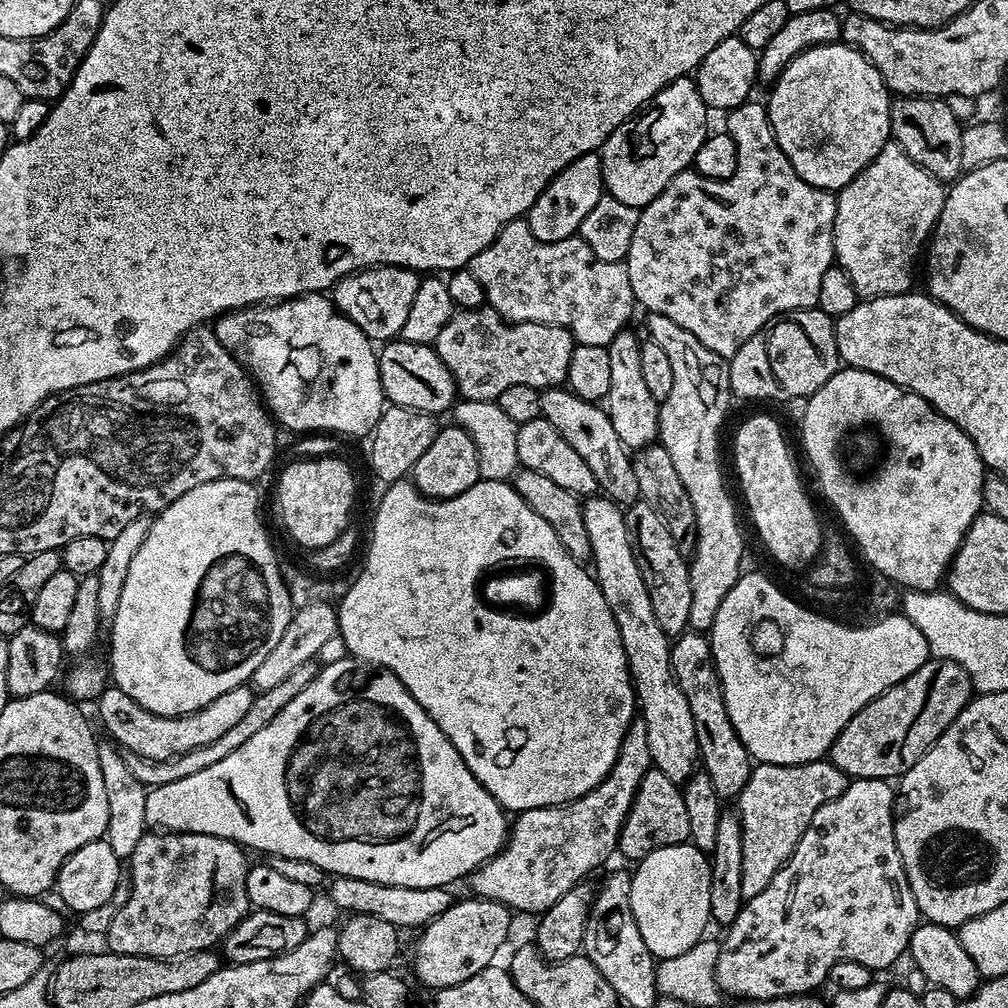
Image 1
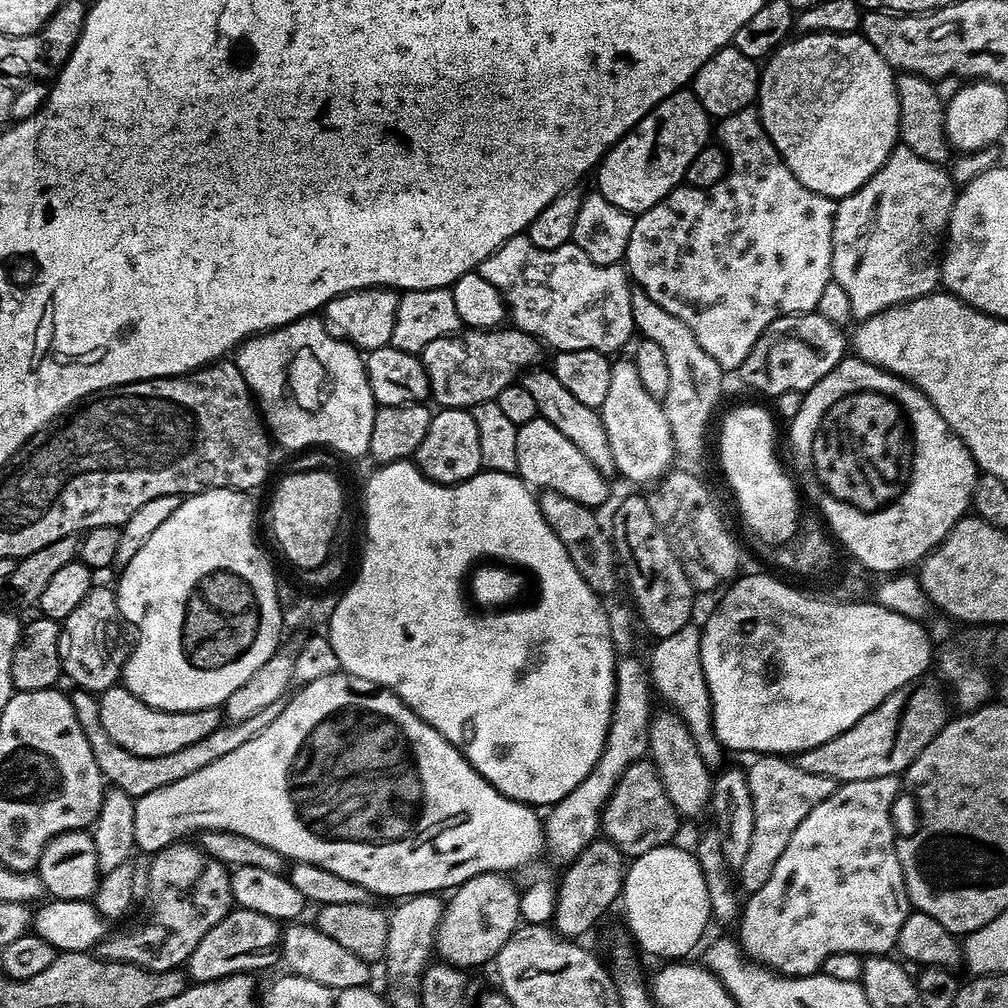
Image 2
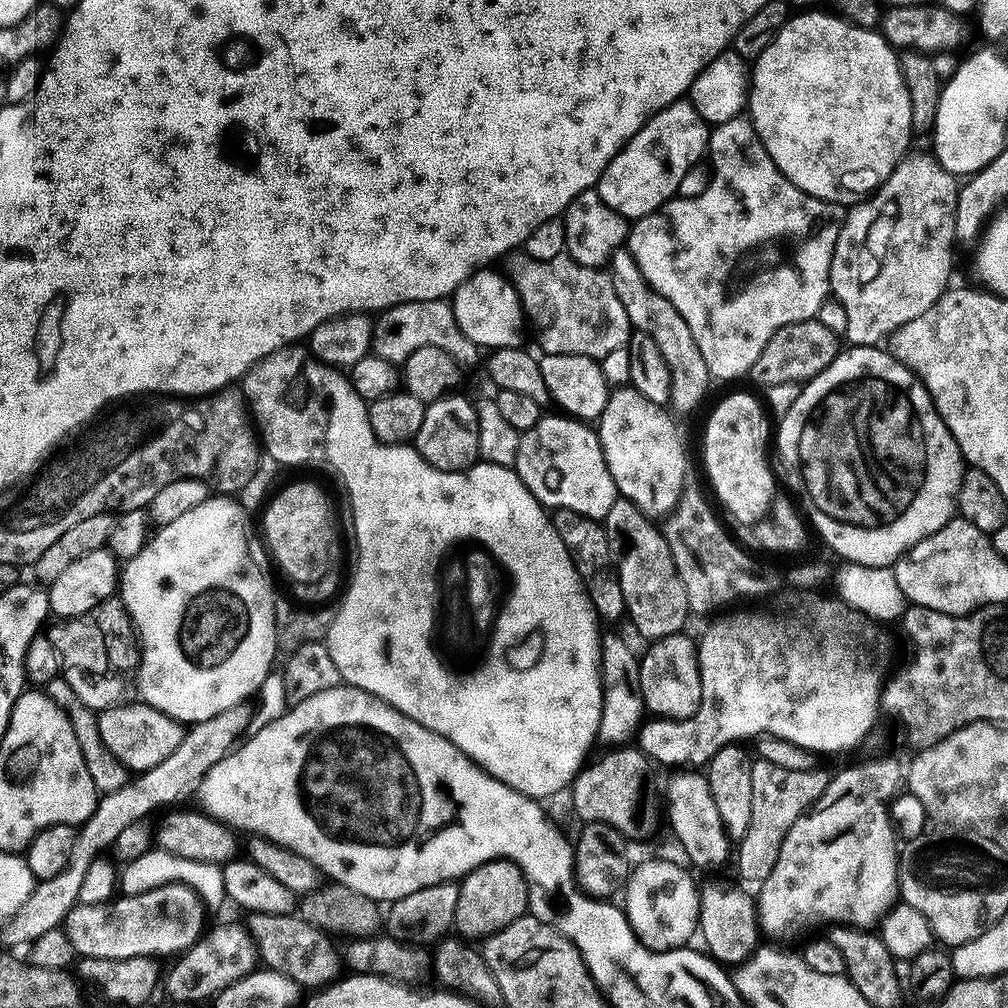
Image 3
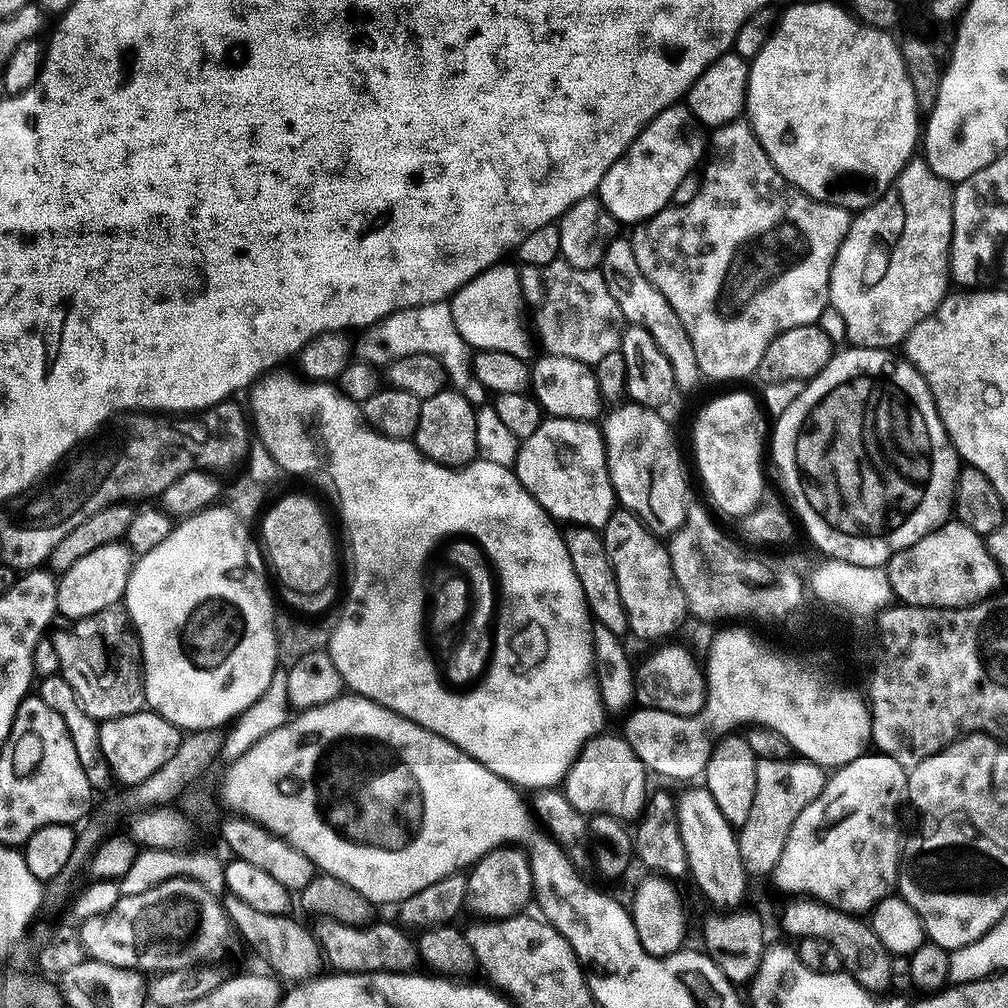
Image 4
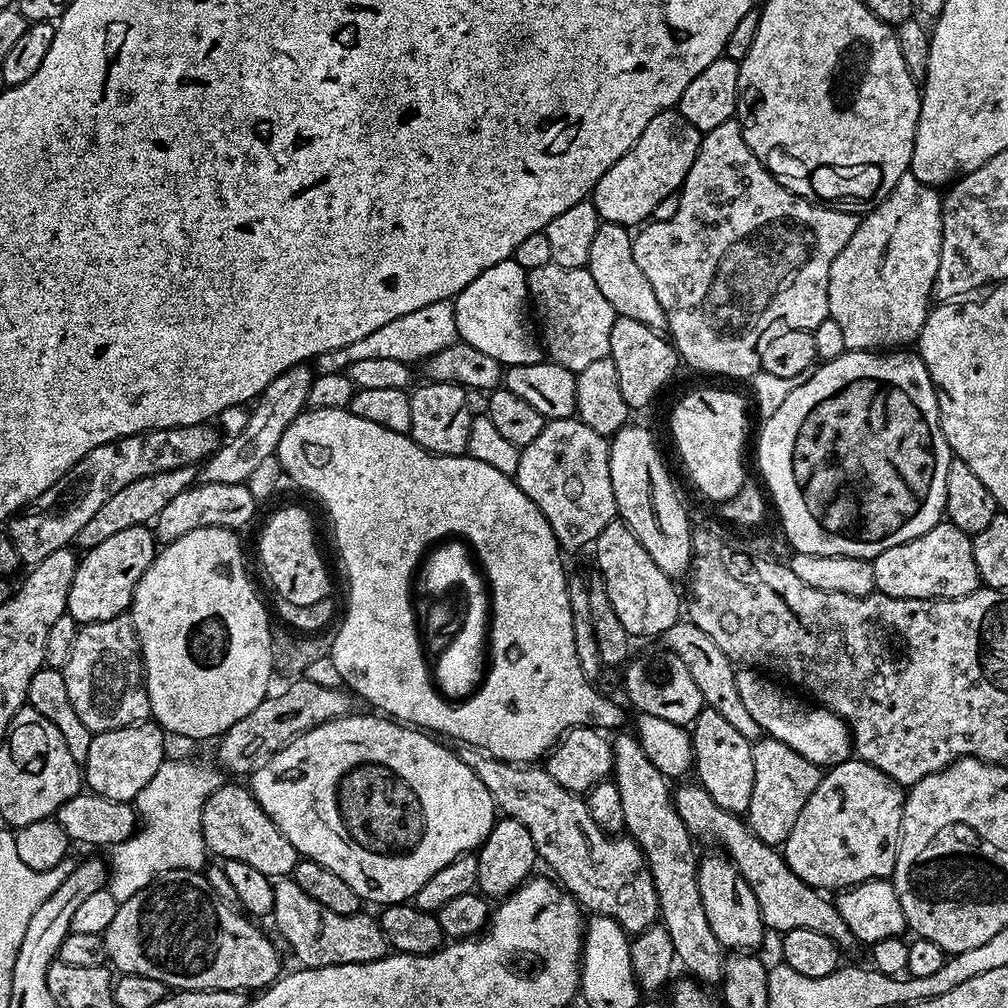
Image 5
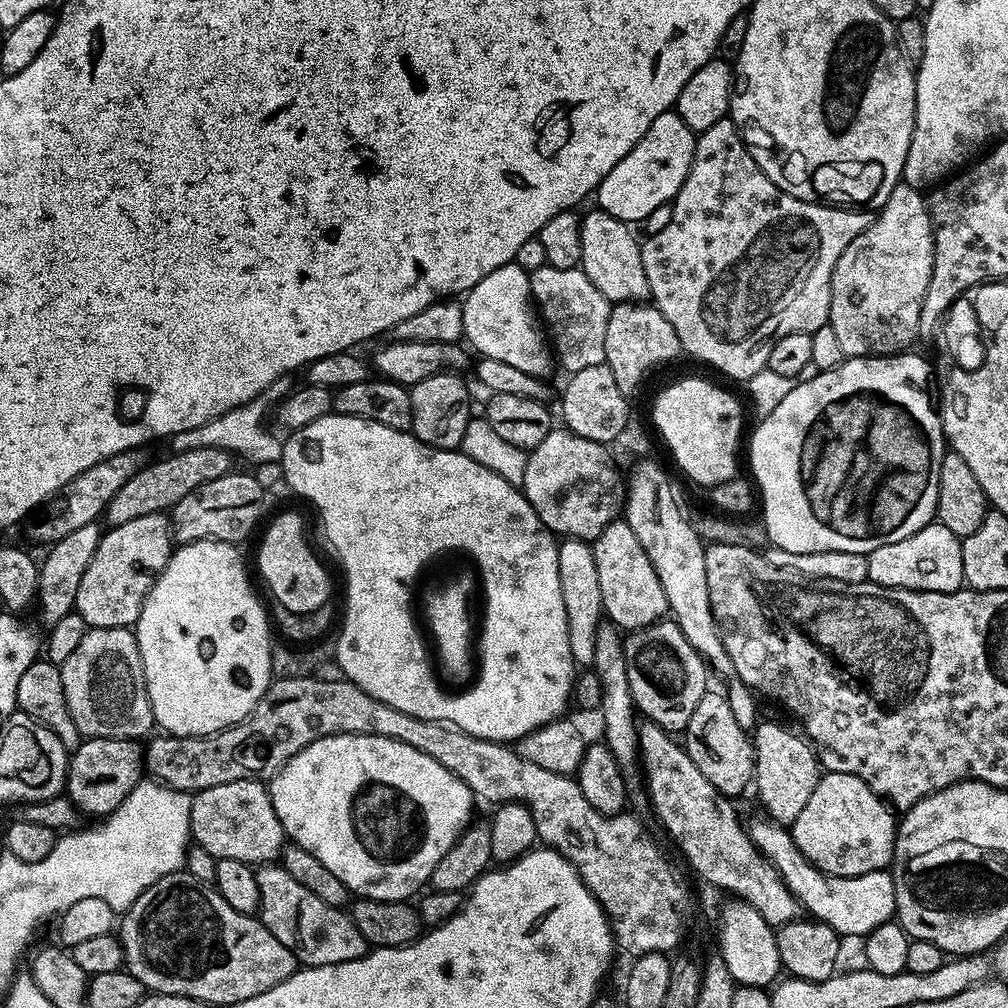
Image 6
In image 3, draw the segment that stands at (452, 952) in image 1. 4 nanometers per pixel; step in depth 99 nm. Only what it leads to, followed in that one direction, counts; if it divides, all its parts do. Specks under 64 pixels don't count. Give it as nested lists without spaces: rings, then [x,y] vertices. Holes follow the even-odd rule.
[[[492,860],[469,872],[459,883],[458,906],[455,907],[455,933],[465,941],[484,940],[525,915],[530,904],[530,886],[516,864]]]

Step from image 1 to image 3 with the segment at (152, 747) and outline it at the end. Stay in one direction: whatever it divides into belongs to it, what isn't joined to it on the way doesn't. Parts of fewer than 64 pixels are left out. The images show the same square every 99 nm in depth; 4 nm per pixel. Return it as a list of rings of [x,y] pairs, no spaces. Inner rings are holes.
[[[121,702],[103,709],[97,715],[96,721],[102,742],[110,750],[110,754],[114,754],[128,769],[141,774],[147,768],[158,766],[158,762],[170,758],[170,754],[178,750],[178,746],[184,740],[186,728],[181,721],[151,708],[149,704],[128,703]]]

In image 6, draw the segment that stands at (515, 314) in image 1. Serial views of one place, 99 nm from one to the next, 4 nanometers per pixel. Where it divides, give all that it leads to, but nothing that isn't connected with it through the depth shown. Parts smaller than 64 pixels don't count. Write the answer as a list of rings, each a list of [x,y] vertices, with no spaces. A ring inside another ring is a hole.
[[[549,264],[542,265],[530,274],[532,299],[550,337],[550,347],[555,359],[571,374],[586,370],[586,366],[598,366],[606,358],[606,322],[610,318],[612,304],[586,278],[579,267],[558,270]]]

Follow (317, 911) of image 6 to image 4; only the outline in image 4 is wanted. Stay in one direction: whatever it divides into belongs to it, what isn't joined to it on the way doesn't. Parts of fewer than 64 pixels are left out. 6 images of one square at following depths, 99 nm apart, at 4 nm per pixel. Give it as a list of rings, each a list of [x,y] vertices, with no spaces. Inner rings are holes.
[[[323,918],[315,921],[314,935],[319,948],[321,950],[323,959],[326,964],[335,970],[337,973],[343,974],[345,972],[403,972],[413,967],[412,959],[417,959],[418,953],[414,947],[413,939],[403,927],[392,924],[379,924],[373,922],[364,924],[361,928],[358,926],[346,926],[342,922],[334,922],[333,920],[326,920]]]

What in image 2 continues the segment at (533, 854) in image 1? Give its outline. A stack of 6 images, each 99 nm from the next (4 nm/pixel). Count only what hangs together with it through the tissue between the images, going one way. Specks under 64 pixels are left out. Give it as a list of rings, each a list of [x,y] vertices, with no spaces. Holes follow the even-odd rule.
[[[621,655],[616,662],[614,670],[614,702],[612,703],[612,717],[606,734],[606,742],[594,770],[586,774],[586,778],[566,798],[559,800],[557,804],[547,809],[548,817],[543,817],[544,839],[546,852],[550,857],[567,866],[590,846],[592,840],[601,835],[600,816],[604,812],[606,802],[614,790],[614,786],[622,778],[622,774],[634,762],[645,759],[649,755],[648,735],[654,715],[652,700],[654,701],[654,689],[648,675],[648,666],[643,659],[636,656]]]

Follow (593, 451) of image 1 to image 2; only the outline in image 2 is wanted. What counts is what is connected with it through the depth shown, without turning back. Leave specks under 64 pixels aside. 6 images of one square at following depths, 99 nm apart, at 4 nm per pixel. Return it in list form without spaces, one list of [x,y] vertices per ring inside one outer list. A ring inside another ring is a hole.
[[[537,366],[527,369],[523,373],[522,383],[534,397],[537,413],[552,423],[555,428],[562,430],[562,434],[566,434],[566,438],[570,438],[570,442],[574,442],[574,446],[578,446],[578,450],[586,454],[586,458],[598,470],[598,474],[602,474],[605,478],[617,475],[614,452],[610,450],[610,438],[606,438],[606,426],[597,409],[578,402],[570,394],[570,390],[566,390],[566,386],[562,386],[562,382],[558,382],[558,378],[547,367]]]

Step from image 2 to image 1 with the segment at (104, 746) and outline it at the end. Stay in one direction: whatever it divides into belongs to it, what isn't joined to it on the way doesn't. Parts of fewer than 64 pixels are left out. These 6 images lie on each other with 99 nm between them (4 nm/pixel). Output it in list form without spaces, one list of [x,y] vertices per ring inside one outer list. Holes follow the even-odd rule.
[[[316,660],[302,662],[302,666],[296,667],[285,680],[278,682],[278,686],[274,686],[273,689],[265,692],[256,692],[253,695],[250,710],[246,710],[246,715],[234,726],[230,726],[230,730],[226,730],[226,734],[214,738],[214,742],[208,742],[206,746],[186,750],[186,754],[166,758],[165,760],[142,758],[141,756],[135,756],[133,752],[125,751],[123,758],[126,766],[130,766],[130,774],[134,774],[134,778],[138,778],[138,782],[142,782],[145,788],[150,789],[166,786],[166,782],[179,782],[181,778],[190,778],[190,774],[198,774],[198,770],[206,770],[206,766],[214,766],[214,762],[222,762],[222,758],[234,754],[234,750],[240,749],[246,741],[254,738],[254,734],[258,734],[266,726],[270,726],[270,722],[274,722],[274,718],[278,718],[278,713],[297,694],[302,694],[302,690],[306,690],[306,686],[310,686],[310,682],[314,682],[314,678],[320,673],[320,670],[321,665]]]

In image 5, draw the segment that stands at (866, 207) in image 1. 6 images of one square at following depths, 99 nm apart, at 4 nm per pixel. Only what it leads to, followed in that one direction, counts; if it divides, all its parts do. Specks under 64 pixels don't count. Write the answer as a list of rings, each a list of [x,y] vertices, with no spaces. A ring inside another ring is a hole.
[[[911,174],[898,178],[894,190],[890,190],[888,197],[875,205],[872,211],[857,223],[850,242],[846,242],[846,246],[842,246],[838,258],[834,258],[834,262],[830,266],[830,278],[828,279],[828,314],[831,320],[838,322],[838,327],[842,329],[842,338],[846,338],[846,346],[849,350],[896,350],[901,346],[908,346],[911,340],[913,343],[919,337],[930,311],[928,300],[933,299],[932,287],[938,274],[938,258],[942,250],[941,203],[941,193],[933,185],[918,182],[918,178],[914,178]]]

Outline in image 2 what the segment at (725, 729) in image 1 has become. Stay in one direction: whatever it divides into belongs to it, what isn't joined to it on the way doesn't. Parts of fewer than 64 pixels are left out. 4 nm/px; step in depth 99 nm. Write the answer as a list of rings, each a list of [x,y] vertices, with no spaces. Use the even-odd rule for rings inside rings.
[[[691,623],[682,626],[682,630],[677,630],[675,634],[659,637],[652,648],[652,657],[647,657],[646,663],[655,695],[659,699],[661,696],[668,703],[665,705],[684,721],[698,746],[698,754],[702,754],[709,769],[716,770],[725,763],[726,752],[720,747],[716,731],[712,729],[712,696],[708,693],[706,657],[702,651],[700,633],[701,629]]]

